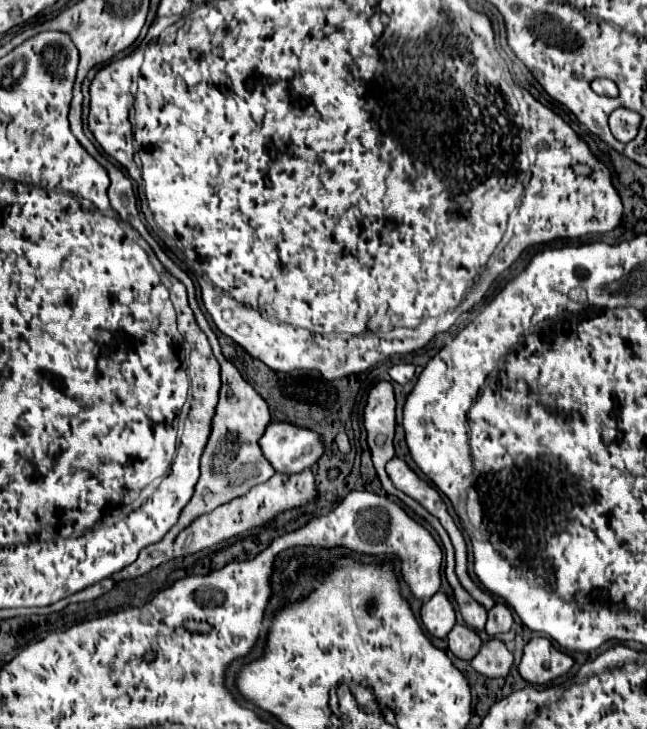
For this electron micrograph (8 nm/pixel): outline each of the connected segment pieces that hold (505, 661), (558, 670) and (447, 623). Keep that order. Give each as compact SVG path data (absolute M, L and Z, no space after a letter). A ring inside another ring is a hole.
M489 639L471 659L471 667L485 677L507 677L513 665L513 653L501 639Z
M533 637L525 645L519 673L532 685L544 686L567 674L572 666L573 657L557 649L547 637Z
M437 591L423 607L421 621L433 637L447 637L455 625L455 607L445 591Z

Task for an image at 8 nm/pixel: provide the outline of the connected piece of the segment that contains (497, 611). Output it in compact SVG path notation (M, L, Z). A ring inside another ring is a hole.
M497 603L491 611L489 611L489 619L487 619L487 627L485 631L495 637L499 633L507 633L513 625L513 615L511 609L505 603Z

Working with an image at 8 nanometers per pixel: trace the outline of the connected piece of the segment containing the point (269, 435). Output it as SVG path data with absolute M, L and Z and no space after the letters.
M289 421L271 423L261 437L261 451L275 471L297 473L311 467L323 453L323 437Z

